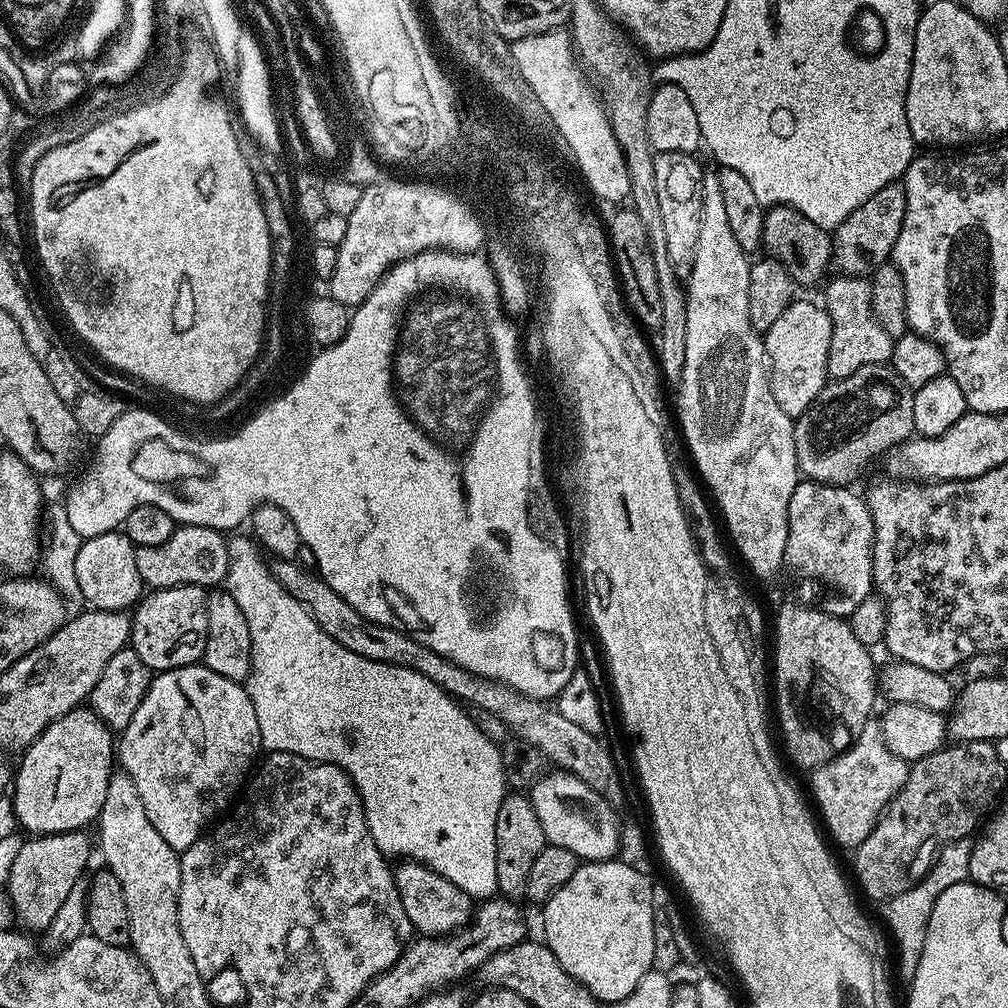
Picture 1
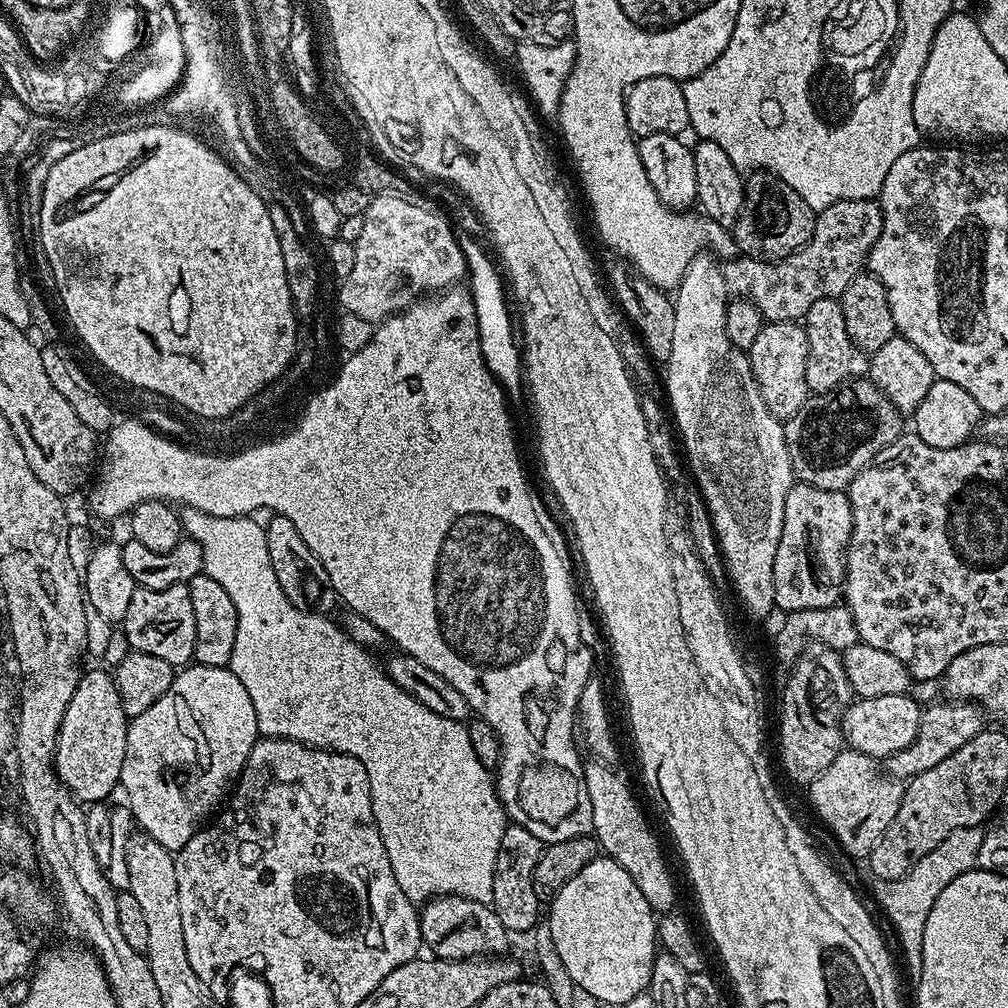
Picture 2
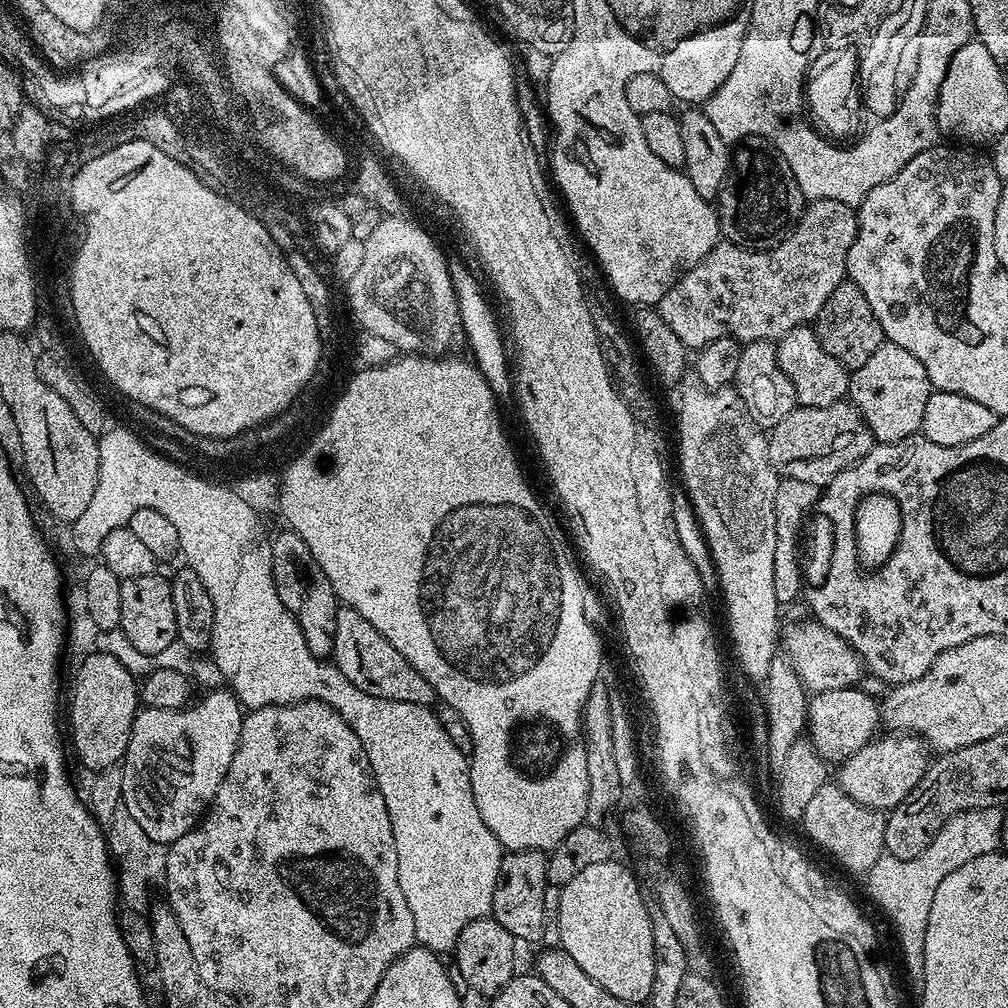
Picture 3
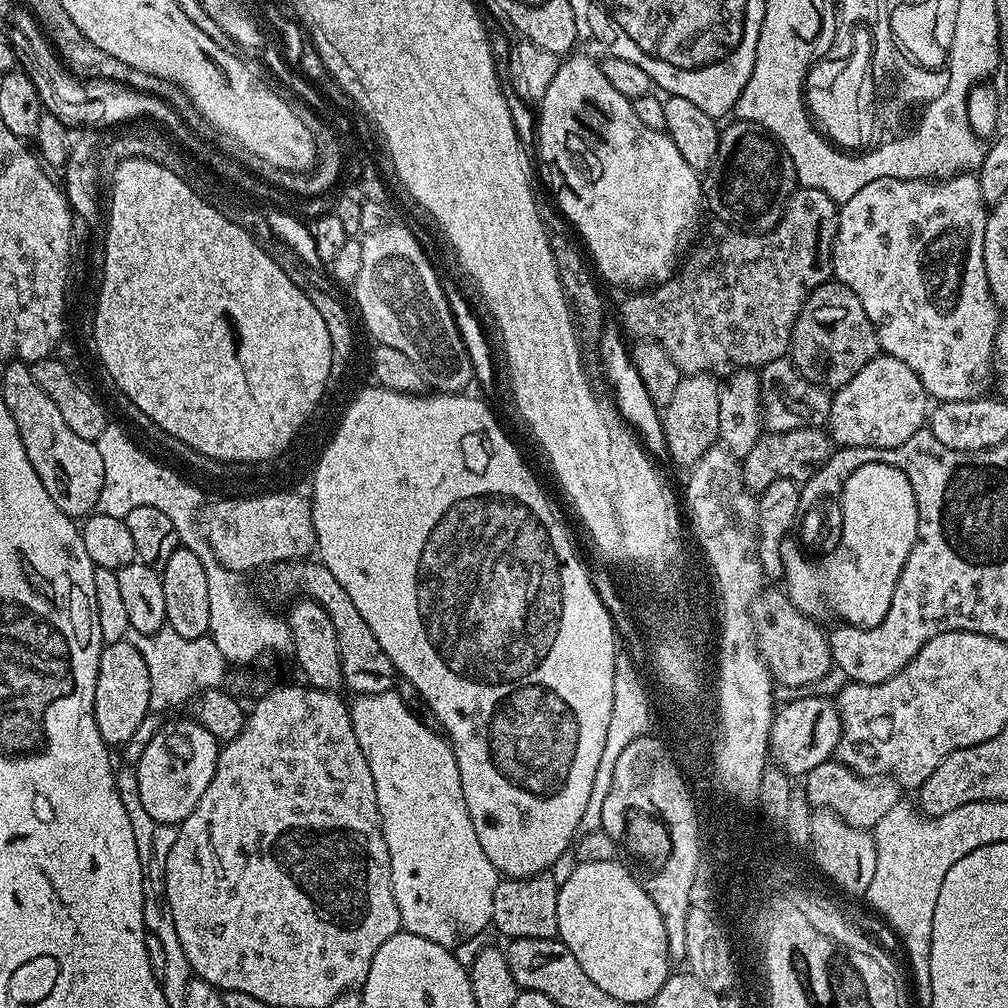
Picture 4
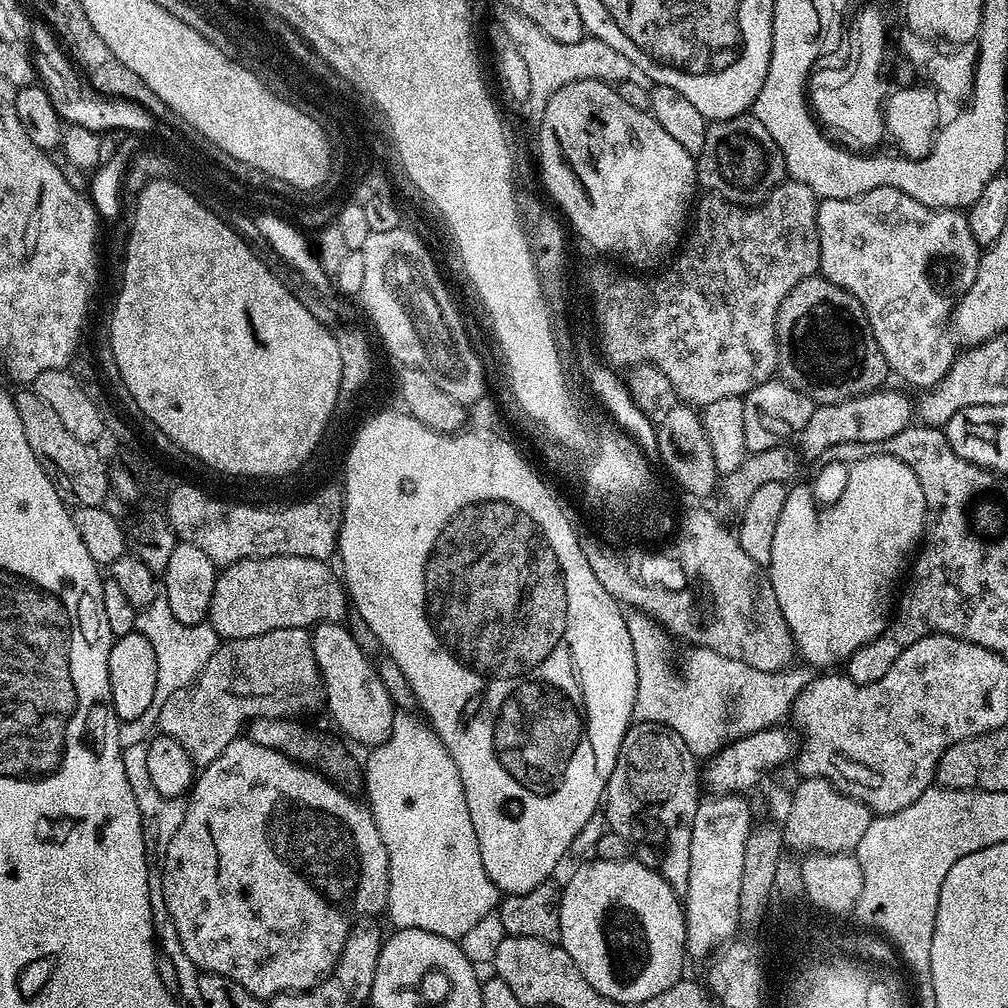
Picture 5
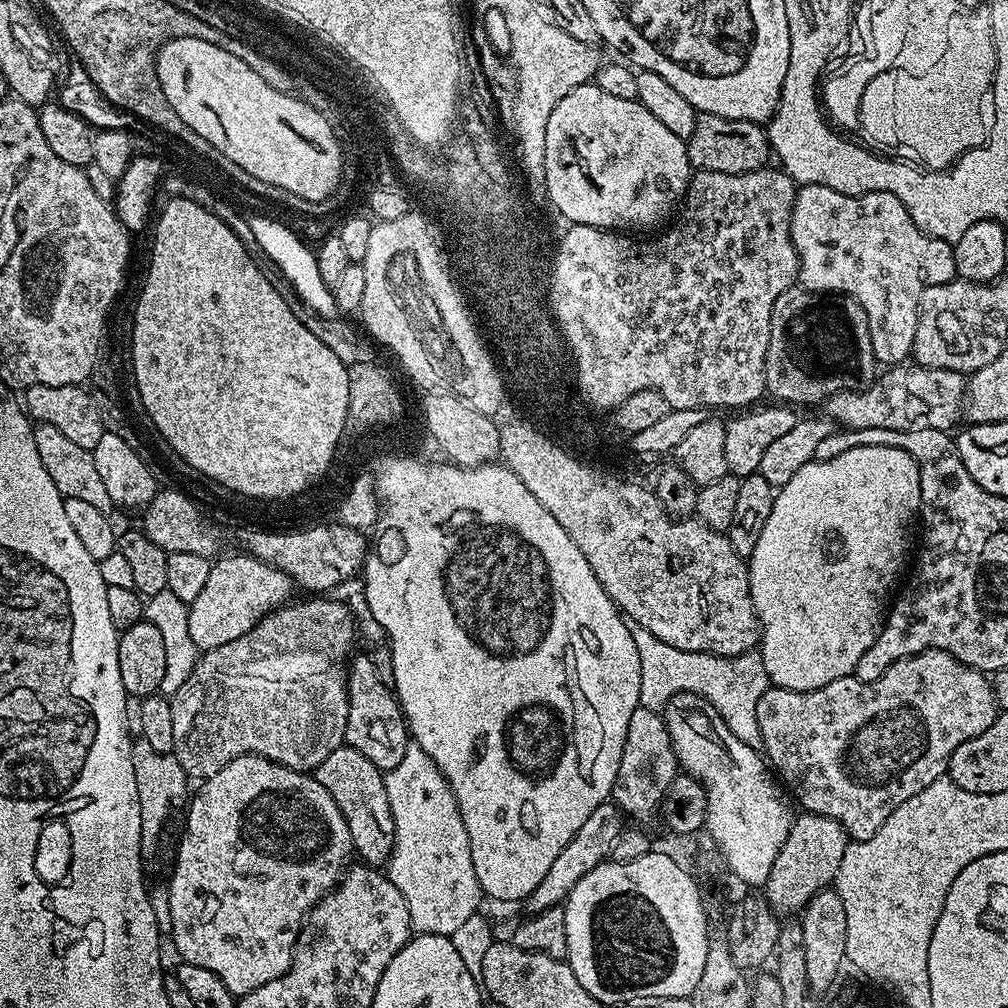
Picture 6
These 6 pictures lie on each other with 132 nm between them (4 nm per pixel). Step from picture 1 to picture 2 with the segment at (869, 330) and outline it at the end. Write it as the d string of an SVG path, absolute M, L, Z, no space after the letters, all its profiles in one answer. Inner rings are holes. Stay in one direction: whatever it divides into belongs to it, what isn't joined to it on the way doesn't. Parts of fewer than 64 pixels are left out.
M839 299L819 300L806 310L802 321L806 330L808 357L806 358L806 386L809 393L819 394L834 390L849 380L858 380L868 376L869 353L863 352L846 334L846 318L842 318L842 306Z

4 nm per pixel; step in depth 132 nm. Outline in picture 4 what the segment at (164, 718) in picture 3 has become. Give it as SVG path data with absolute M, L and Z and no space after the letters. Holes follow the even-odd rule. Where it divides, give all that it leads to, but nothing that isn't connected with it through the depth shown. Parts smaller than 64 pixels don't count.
M187 719L176 720L173 724L161 723L134 766L138 778L138 794L142 794L142 806L146 806L150 818L163 824L180 825L194 810L194 806L198 806L198 798L206 794L206 786L210 786L210 778L214 778L216 763L220 757L221 741L216 740L214 734L196 723L195 719Z

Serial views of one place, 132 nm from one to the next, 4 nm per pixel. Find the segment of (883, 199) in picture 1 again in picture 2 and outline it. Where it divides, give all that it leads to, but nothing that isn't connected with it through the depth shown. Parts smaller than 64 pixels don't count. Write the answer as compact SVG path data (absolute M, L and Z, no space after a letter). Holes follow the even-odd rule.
M875 199L839 200L826 206L816 217L816 228L812 237L794 254L781 260L755 260L743 254L729 259L723 265L724 281L733 293L753 304L765 321L793 322L803 321L806 310L819 300L837 299L854 282L856 276L865 271L874 242L878 242L878 234L882 234L882 210Z

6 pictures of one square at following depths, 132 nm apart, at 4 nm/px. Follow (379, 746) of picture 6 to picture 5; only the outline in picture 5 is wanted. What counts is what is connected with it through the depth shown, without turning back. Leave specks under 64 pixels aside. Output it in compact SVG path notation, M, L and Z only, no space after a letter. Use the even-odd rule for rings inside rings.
M343 623L339 624L318 624L315 625L311 629L310 632L310 639L312 642L312 653L314 654L314 658L316 659L316 665L318 666L318 670L320 671L320 678L322 681L322 696L323 699L326 701L326 708L328 704L328 712L332 715L332 720L334 723L337 724L338 727L341 728L342 731L345 732L346 735L349 736L352 740L357 740L360 744L368 744L367 746L375 746L380 744L387 736L390 734L390 730L392 729L392 723L394 722L394 718L397 714L397 709L393 707L392 702L390 700L389 694L386 692L386 687L382 684L382 679L379 677L379 670L377 665L373 663L371 660L368 661L368 656L366 653L360 649L360 644L358 641L352 637L352 632L348 628L344 628L345 625Z

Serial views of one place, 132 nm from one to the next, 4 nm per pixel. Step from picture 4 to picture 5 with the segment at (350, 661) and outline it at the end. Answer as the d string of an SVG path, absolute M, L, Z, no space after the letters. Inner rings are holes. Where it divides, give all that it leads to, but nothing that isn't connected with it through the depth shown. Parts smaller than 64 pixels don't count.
M259 556L253 560L239 560L233 564L221 567L216 577L216 585L214 586L214 594L210 598L210 610L208 611L207 623L211 624L212 629L216 631L221 641L229 640L245 640L246 638L254 638L258 634L266 634L274 630L282 630L283 628L308 628L318 624L339 624L345 618L344 615L350 612L350 601L348 593L342 583L341 577L332 573L331 563L323 560L315 560L314 558L298 558L297 556Z

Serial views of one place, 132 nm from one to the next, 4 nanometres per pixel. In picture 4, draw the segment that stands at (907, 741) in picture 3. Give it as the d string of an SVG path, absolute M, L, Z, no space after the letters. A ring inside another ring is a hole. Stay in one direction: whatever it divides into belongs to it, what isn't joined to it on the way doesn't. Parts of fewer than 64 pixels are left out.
M835 758L822 762L822 766L814 766L814 770L803 777L802 784L809 805L823 806L827 811L841 816L850 826L865 830L875 828L878 822L882 822L882 814L902 800L902 789L895 780L859 776Z

